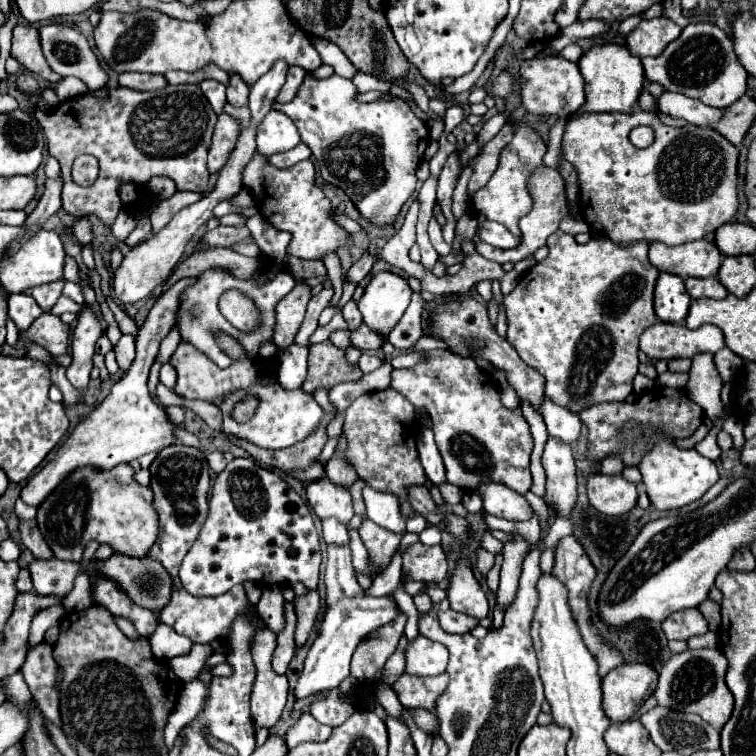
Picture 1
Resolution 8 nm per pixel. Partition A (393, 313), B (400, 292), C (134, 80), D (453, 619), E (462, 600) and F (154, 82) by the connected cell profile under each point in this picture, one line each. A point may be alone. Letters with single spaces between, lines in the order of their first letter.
A B
C F
D
E

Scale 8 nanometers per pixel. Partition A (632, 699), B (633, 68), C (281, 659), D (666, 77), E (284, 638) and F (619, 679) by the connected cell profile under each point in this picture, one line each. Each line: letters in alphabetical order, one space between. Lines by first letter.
A F
B
C E
D

